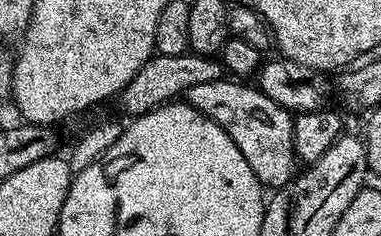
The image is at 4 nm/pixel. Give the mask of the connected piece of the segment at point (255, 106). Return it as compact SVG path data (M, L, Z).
M224 79L201 83L187 90L186 104L192 105L201 115L213 119L233 143L237 143L237 151L245 155L245 163L253 167L253 175L257 175L259 184L264 187L282 187L291 180L297 156L292 149L292 133L295 122L288 110L282 109L269 95L265 95L258 87L249 86L239 79Z

